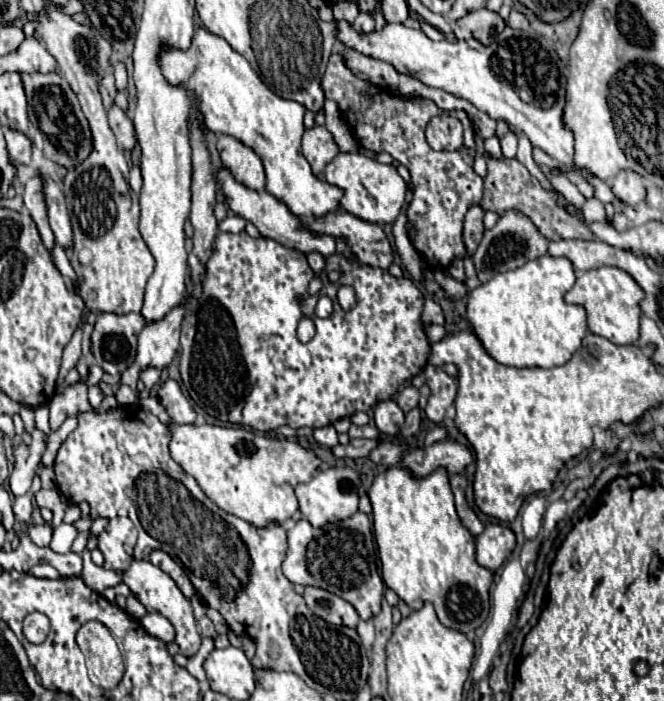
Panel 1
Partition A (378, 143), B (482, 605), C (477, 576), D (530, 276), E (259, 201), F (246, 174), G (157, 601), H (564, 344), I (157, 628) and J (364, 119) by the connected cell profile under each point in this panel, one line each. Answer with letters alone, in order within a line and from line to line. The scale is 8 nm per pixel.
A J
B C
D H
E
F
G
I

